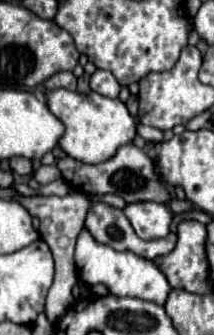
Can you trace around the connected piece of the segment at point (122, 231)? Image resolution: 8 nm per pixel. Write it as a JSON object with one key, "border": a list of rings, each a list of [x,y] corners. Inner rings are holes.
{"border":[[[98,203],[90,207],[84,227],[90,231],[90,235],[94,235],[94,239],[98,239],[98,243],[108,245],[116,251],[132,251],[150,261],[168,255],[176,247],[176,239],[178,239],[176,233],[168,233],[162,239],[144,241],[134,233],[124,211],[110,207],[106,203]]]}

